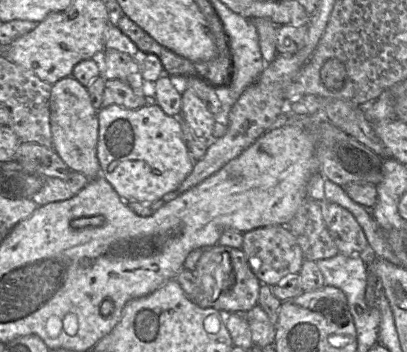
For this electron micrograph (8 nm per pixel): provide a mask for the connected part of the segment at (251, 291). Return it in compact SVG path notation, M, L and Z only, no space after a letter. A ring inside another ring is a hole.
M223 246L228 248L227 250L232 268L235 275L235 284L229 290L225 290L222 292L219 297L214 301L207 301L204 292L203 292L203 300L200 303L196 303L202 308L211 307L220 312L229 312L229 313L240 313L246 314L249 310L251 310L254 306L258 305L259 291L262 283L252 272L249 264L246 260L245 254L242 249L231 248L227 246Z

